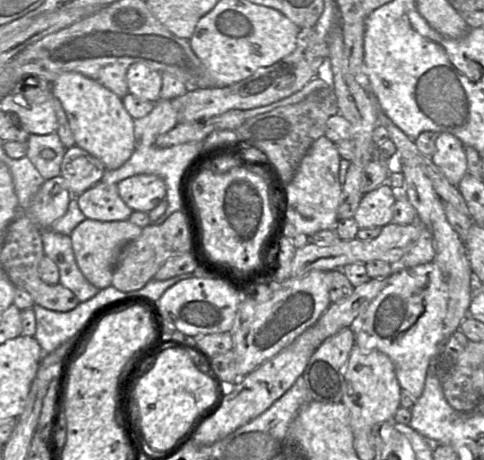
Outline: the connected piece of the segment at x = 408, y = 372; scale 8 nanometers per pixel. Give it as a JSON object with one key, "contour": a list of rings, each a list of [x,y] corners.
{"contour":[[[430,262],[411,268],[396,266],[387,278],[386,286],[357,318],[355,344],[363,350],[376,350],[387,355],[395,366],[401,388],[418,399],[425,387],[428,367],[445,345],[443,323],[447,305],[448,287],[437,264]]]}

